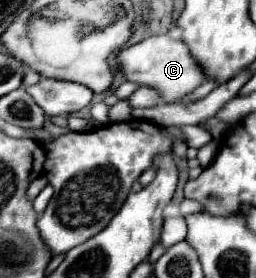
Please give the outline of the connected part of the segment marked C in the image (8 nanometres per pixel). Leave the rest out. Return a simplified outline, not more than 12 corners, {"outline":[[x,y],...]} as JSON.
{"outline":[[153,35],[119,53],[129,81],[178,102],[207,79],[181,39]]}

